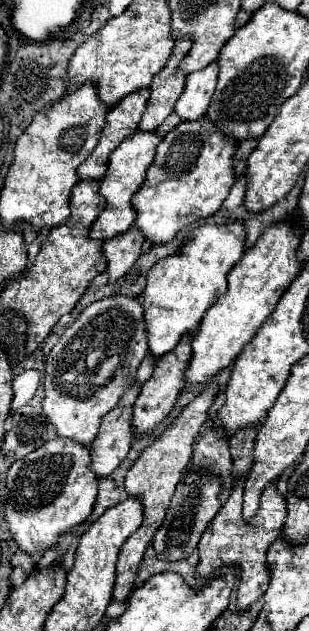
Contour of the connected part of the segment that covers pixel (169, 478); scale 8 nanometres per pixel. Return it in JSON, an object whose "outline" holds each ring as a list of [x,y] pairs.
{"outline":[[[205,386],[205,390],[181,410],[181,414],[173,420],[173,424],[169,424],[165,428],[165,432],[159,438],[155,438],[155,442],[149,444],[139,454],[139,458],[135,460],[135,464],[131,466],[131,470],[125,476],[127,494],[139,496],[141,502],[143,502],[143,524],[141,524],[139,530],[135,530],[135,534],[131,538],[127,538],[127,542],[123,544],[123,548],[119,552],[117,582],[115,582],[115,590],[113,590],[113,600],[117,600],[117,602],[127,600],[127,596],[129,596],[129,592],[133,588],[133,580],[137,576],[137,568],[141,564],[141,558],[143,558],[147,546],[151,544],[157,528],[165,520],[165,512],[169,508],[169,500],[171,500],[171,496],[175,492],[175,486],[181,480],[185,468],[191,462],[195,436],[199,434],[201,426],[209,420],[209,410],[211,410],[211,404],[213,404],[217,392],[219,392],[217,386]]]}

